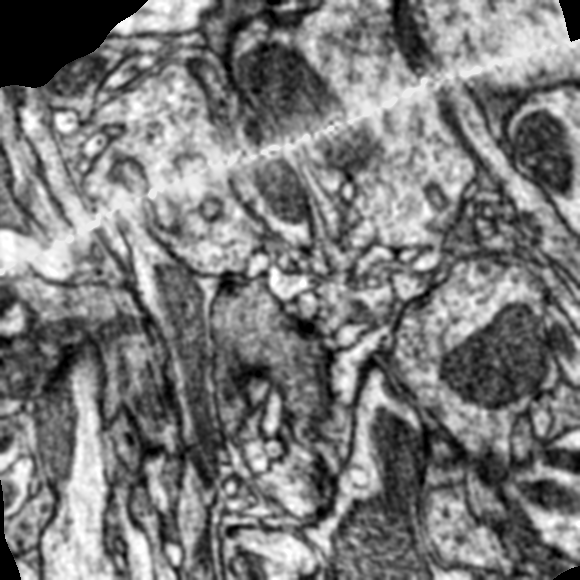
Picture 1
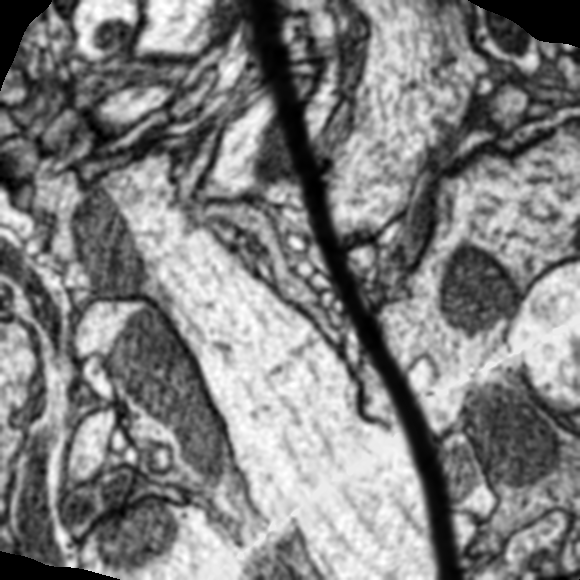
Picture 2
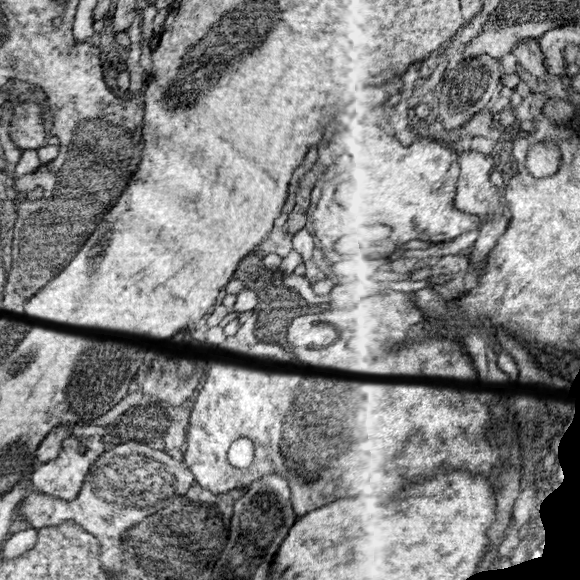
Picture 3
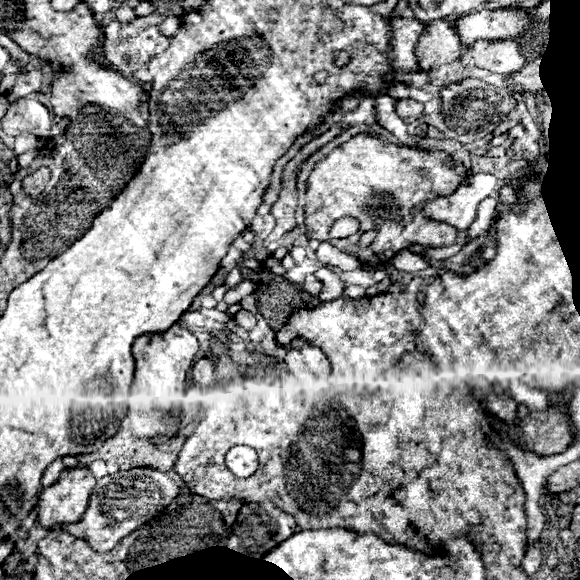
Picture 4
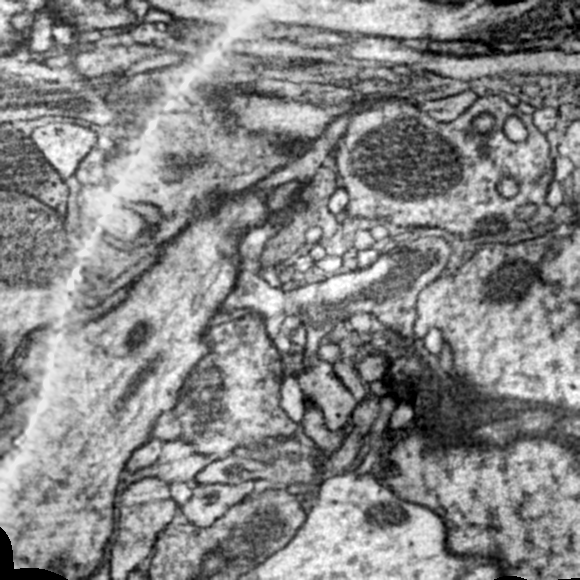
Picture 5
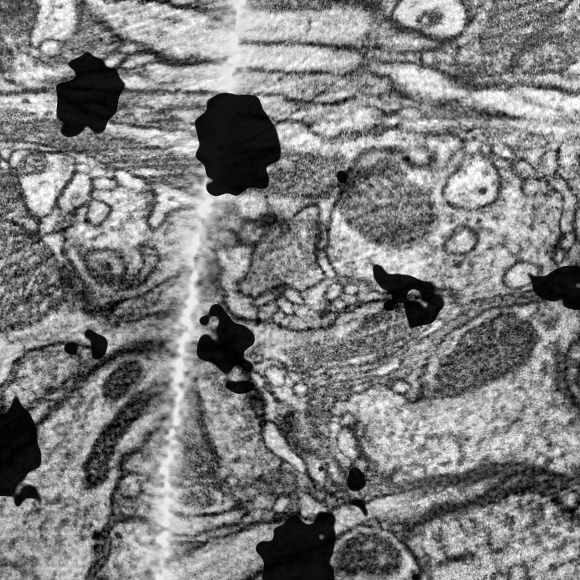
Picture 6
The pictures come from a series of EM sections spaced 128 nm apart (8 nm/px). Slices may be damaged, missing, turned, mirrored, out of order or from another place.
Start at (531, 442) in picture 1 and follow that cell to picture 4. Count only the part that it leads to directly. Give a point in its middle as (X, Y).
(144, 423)

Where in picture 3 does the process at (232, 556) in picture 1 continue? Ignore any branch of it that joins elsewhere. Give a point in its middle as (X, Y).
(27, 131)

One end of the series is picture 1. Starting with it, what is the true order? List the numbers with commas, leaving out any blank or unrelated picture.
1, 6, 5, 2, 4, 3

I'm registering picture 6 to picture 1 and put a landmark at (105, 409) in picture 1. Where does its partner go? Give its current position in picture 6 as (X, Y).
(264, 46)

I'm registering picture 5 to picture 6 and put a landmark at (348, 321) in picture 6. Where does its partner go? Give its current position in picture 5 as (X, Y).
(371, 266)

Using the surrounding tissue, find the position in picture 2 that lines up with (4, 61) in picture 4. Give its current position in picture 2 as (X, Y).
(23, 438)

